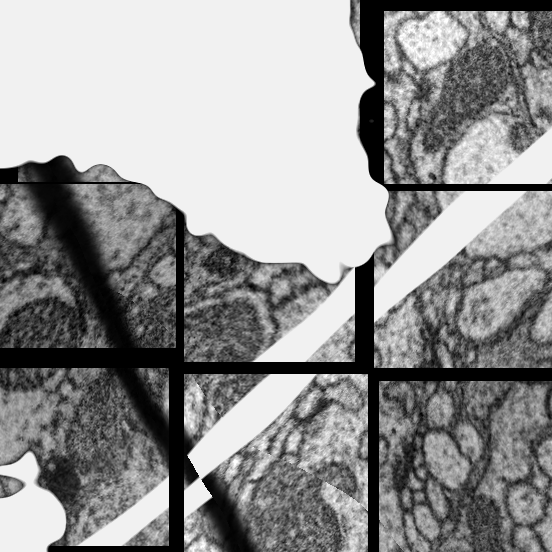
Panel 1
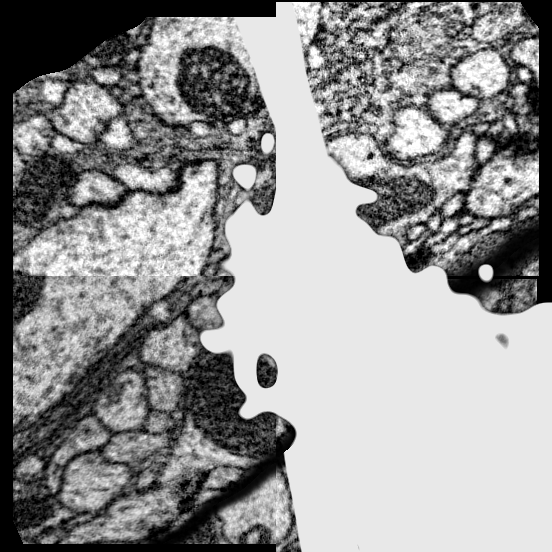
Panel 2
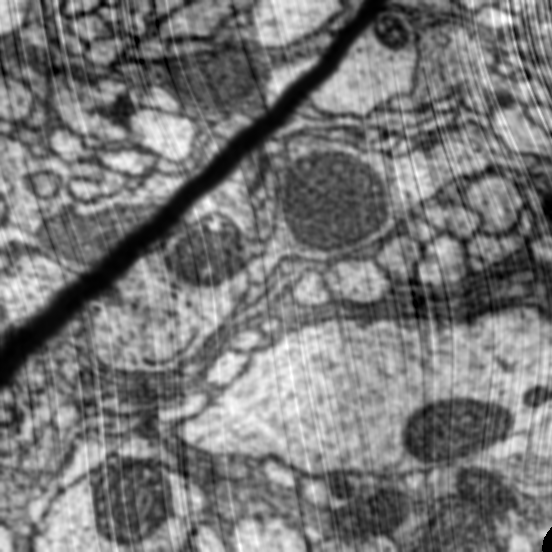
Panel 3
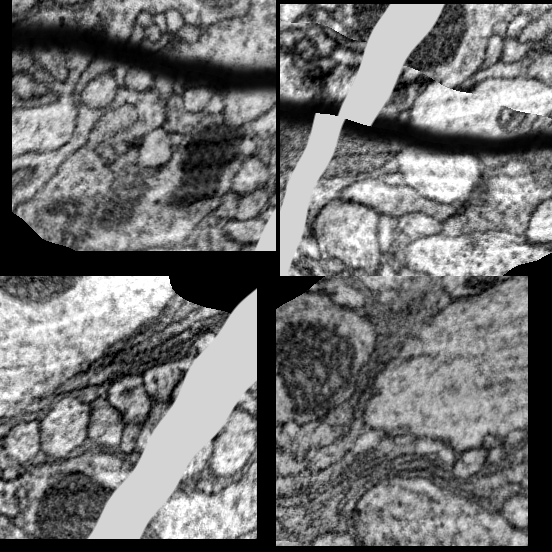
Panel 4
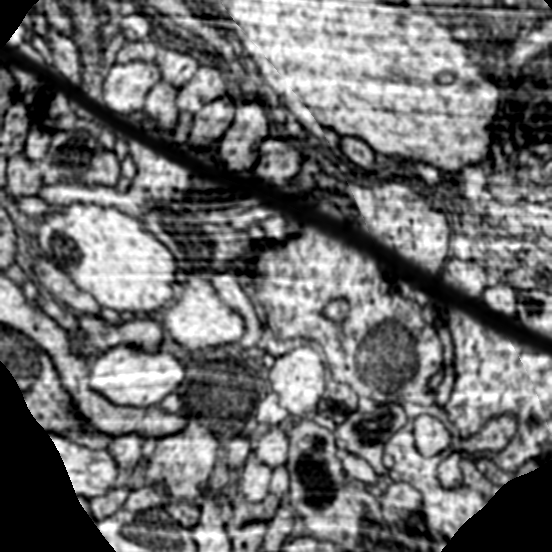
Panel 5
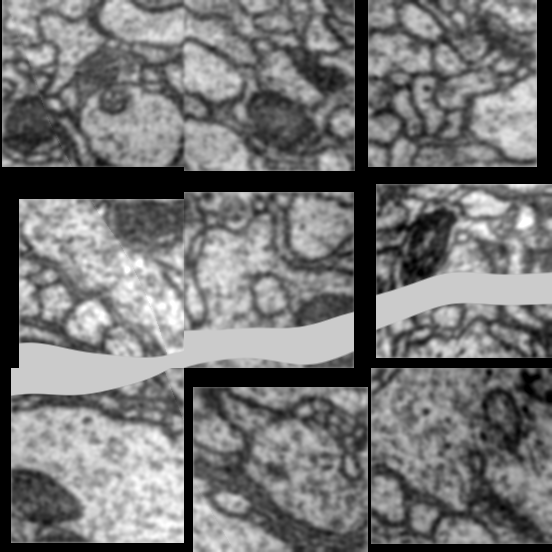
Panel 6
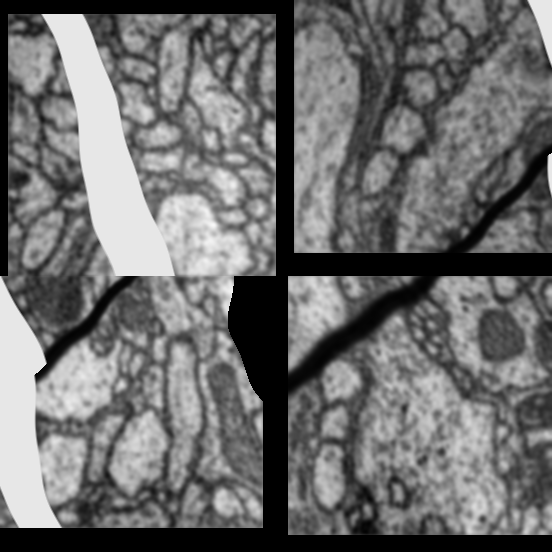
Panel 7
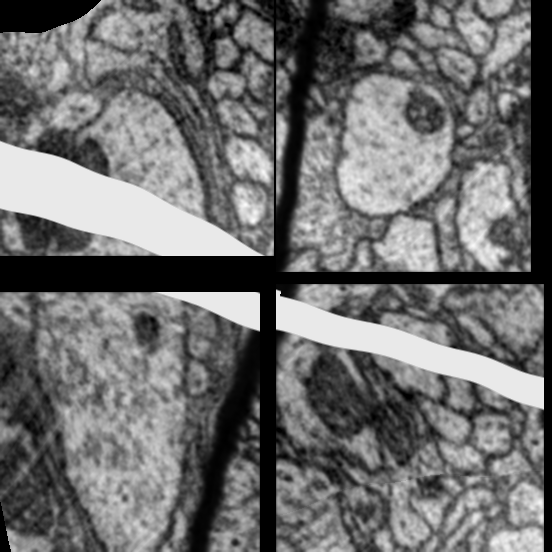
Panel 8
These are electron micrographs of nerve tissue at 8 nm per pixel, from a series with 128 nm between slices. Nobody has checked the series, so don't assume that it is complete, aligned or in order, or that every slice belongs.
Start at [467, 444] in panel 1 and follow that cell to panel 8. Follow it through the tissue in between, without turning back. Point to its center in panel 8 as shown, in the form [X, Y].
[461, 396]

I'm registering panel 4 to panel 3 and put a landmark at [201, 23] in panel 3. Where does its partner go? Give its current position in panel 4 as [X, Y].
[361, 189]

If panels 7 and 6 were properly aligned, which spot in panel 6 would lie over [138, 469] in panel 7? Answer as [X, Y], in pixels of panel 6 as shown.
[216, 80]

